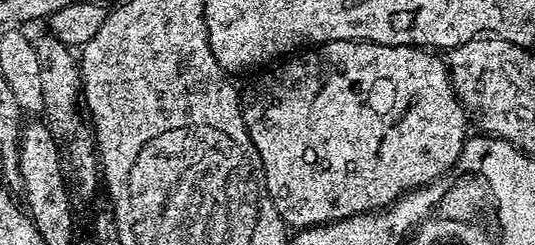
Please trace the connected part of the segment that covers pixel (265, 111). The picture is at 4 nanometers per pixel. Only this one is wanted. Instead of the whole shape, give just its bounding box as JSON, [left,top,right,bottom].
[242,42,468,227]

